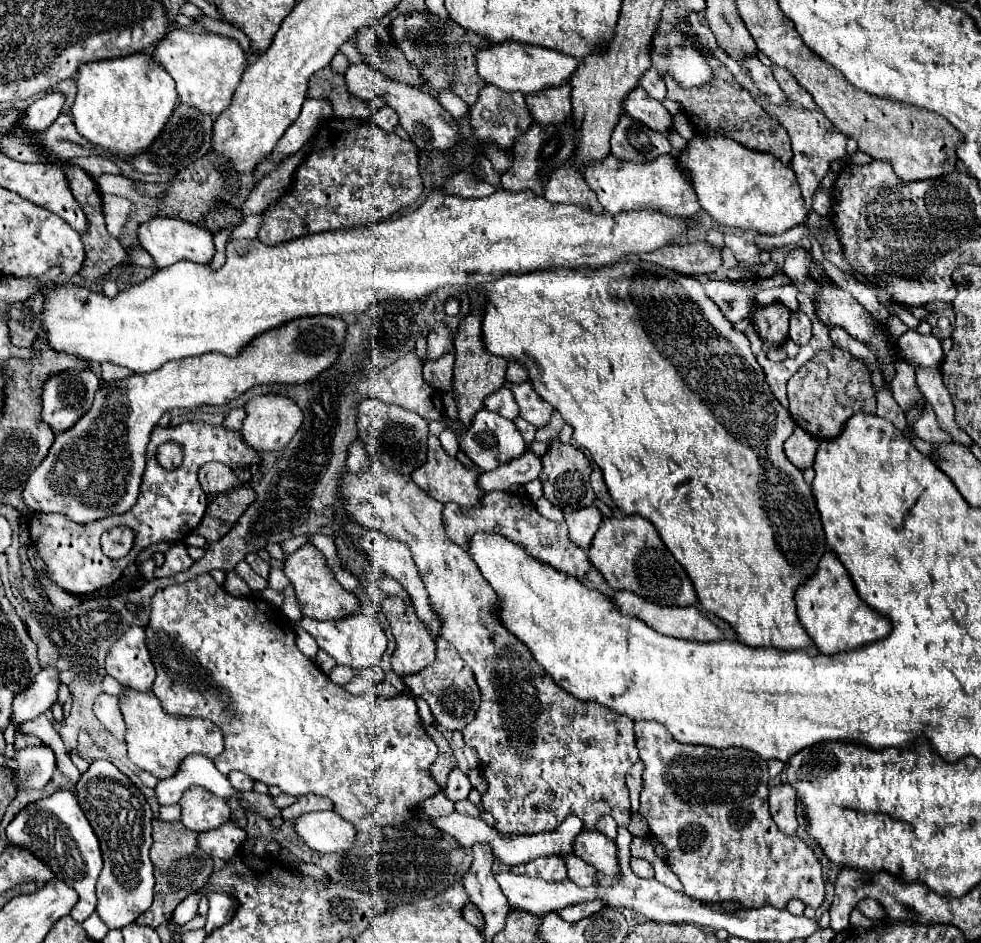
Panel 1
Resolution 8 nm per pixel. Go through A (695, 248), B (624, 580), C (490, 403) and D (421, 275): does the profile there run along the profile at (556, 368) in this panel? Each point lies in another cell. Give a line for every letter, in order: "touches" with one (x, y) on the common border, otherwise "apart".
A: touches (667, 268)
B: touches (667, 549)
C: apart
D: touches (553, 268)

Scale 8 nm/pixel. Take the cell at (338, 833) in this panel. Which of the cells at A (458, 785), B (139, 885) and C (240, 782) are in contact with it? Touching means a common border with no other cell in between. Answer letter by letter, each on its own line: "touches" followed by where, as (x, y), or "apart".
A: apart
B: apart
C: apart

